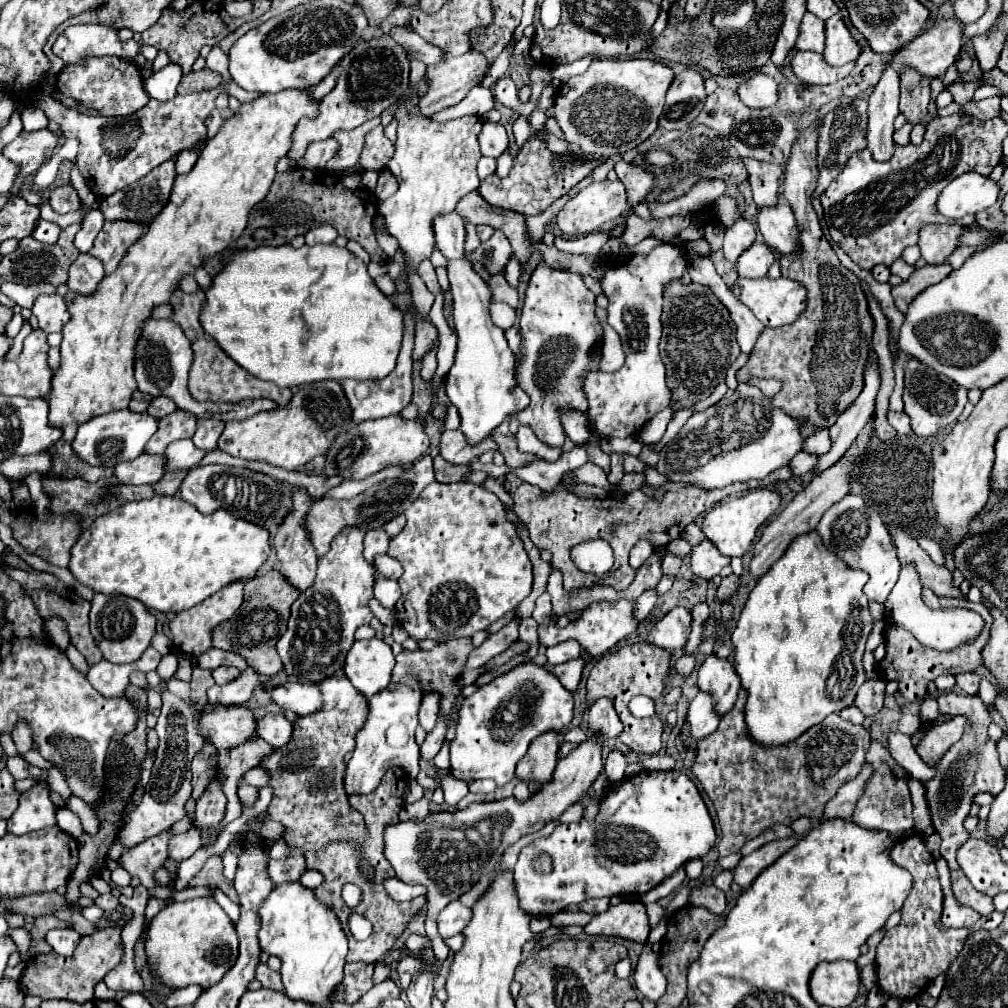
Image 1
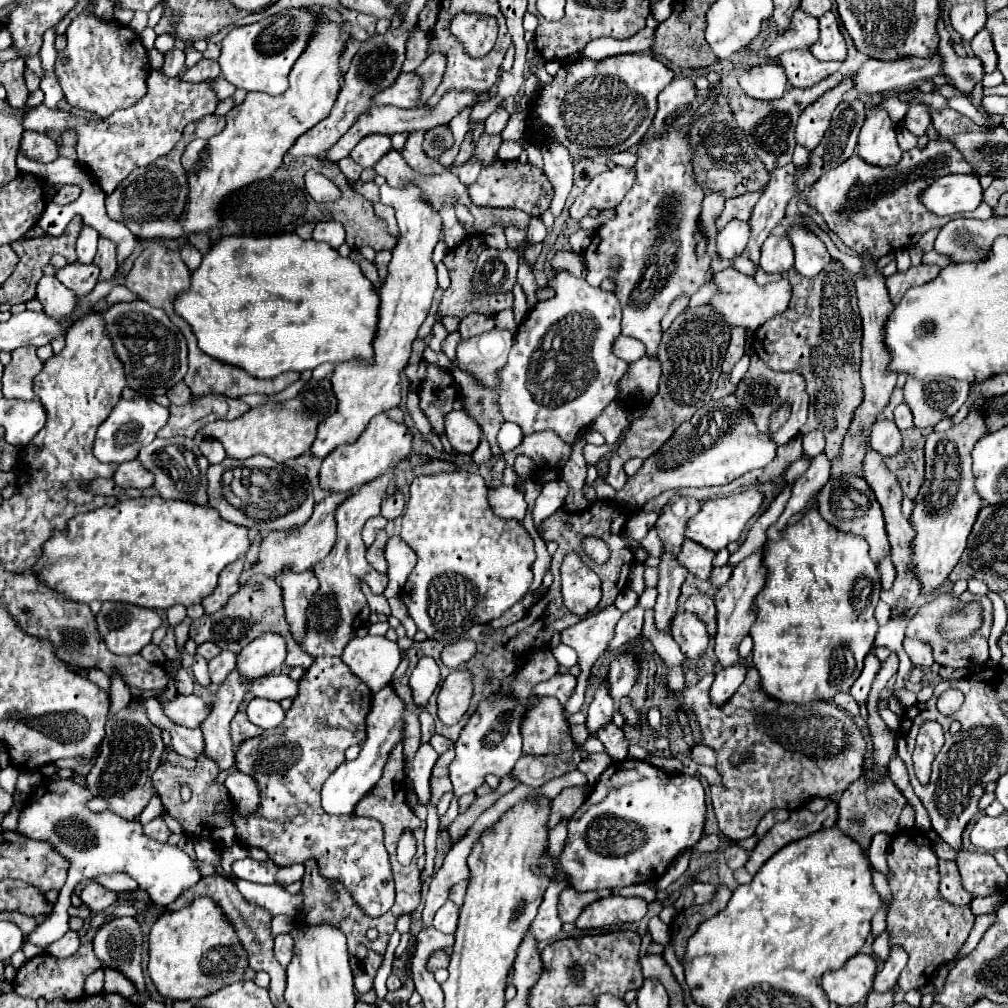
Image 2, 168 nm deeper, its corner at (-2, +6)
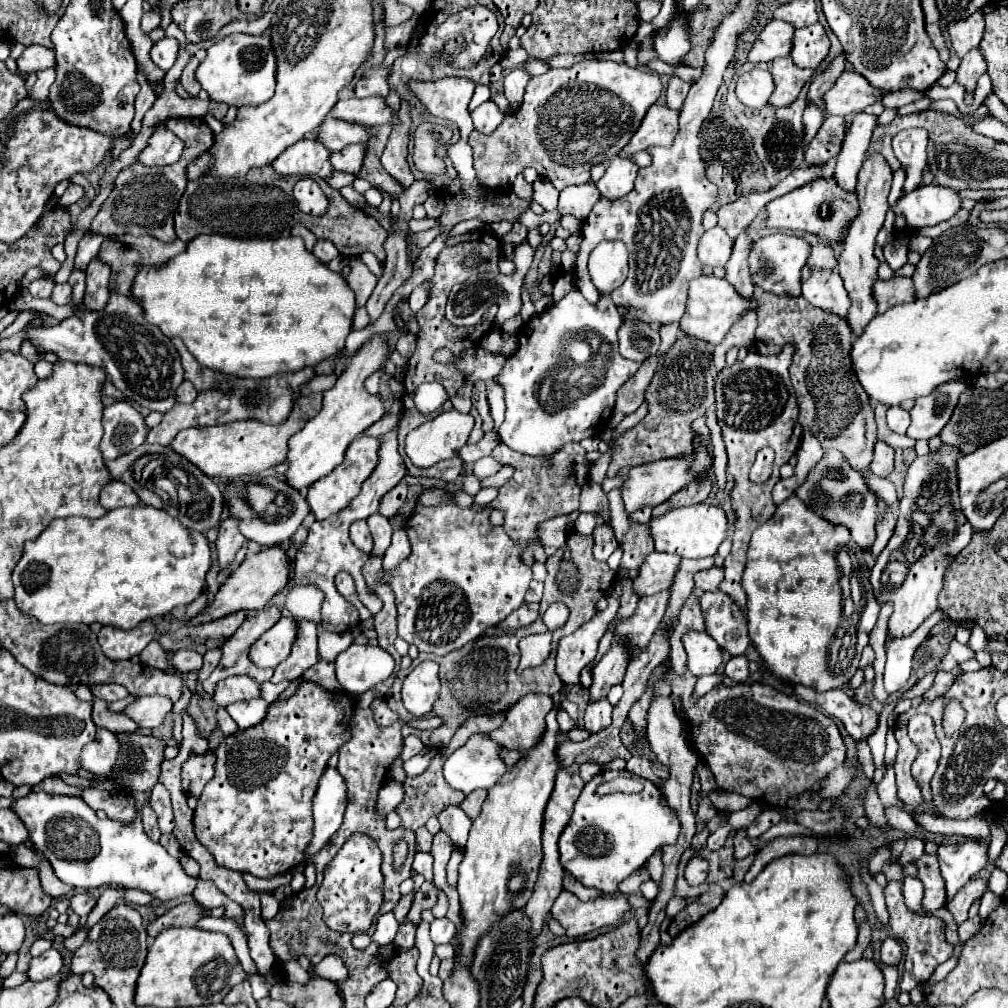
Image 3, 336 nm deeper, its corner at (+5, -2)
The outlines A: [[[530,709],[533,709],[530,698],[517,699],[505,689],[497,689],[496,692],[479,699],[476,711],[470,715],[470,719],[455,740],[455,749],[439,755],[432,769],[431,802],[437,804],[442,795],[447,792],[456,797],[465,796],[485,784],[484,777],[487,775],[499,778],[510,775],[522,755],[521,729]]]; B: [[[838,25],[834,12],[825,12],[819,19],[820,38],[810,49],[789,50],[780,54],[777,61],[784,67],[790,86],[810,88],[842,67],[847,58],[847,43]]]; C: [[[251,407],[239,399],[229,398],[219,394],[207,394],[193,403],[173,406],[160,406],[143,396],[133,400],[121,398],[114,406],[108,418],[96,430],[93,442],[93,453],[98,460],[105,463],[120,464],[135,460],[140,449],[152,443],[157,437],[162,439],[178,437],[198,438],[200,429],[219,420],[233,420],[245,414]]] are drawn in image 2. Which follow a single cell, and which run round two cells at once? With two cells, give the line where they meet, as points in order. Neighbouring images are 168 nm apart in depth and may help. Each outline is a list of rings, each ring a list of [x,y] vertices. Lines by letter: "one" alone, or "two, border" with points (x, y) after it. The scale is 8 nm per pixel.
A: two, border (455, 749), (454, 756), (448, 766), (448, 777), (451, 781), (452, 792)
B: two, border (810, 49), (819, 59), (842, 61)
C: two, border (169, 408), (168, 419), (156, 433), (157, 436)

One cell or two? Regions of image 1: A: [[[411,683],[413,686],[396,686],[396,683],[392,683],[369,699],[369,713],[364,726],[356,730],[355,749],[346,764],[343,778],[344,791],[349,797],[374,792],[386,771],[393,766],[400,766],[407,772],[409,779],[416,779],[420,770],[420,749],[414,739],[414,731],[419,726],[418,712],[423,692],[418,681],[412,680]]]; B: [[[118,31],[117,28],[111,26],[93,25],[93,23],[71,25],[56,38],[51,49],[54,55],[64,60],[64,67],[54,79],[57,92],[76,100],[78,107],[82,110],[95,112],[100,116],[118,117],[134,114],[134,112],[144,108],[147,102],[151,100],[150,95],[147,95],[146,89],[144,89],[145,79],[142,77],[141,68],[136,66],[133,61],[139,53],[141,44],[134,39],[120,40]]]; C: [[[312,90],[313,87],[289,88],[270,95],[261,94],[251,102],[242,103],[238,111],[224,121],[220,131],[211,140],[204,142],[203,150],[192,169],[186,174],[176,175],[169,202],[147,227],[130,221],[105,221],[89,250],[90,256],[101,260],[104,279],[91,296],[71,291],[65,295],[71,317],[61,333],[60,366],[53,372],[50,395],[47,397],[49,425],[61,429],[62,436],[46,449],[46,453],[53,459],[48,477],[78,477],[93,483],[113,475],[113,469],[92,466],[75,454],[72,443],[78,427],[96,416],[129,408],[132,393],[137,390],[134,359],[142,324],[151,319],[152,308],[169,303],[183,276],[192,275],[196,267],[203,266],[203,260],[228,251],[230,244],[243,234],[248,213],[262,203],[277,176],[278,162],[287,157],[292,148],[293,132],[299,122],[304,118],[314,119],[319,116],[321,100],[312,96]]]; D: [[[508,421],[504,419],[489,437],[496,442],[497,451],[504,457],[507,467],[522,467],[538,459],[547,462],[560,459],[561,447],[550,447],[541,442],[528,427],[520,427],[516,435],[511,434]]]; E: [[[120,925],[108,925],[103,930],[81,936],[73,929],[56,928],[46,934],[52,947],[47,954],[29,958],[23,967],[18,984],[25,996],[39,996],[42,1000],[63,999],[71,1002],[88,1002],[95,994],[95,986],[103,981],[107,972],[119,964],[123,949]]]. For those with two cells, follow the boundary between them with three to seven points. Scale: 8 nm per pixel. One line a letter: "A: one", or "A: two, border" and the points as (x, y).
A: one
B: two, border (132, 61), (114, 54), (101, 54), (83, 57), (76, 62), (64, 63)
C: two, border (147, 227), (128, 249), (115, 270), (105, 275)
D: two, border (516, 435), (516, 447), (521, 452), (531, 453), (538, 458)
E: two, border (81, 936), (71, 955), (65, 956), (52, 951)

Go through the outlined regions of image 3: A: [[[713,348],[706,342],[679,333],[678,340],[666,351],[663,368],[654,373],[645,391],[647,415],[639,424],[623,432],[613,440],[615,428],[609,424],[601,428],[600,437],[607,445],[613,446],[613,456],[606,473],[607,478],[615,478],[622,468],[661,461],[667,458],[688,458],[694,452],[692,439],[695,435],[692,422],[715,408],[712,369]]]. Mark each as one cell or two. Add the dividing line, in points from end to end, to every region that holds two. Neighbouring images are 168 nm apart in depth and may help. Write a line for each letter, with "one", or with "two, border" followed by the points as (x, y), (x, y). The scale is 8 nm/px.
A: one

